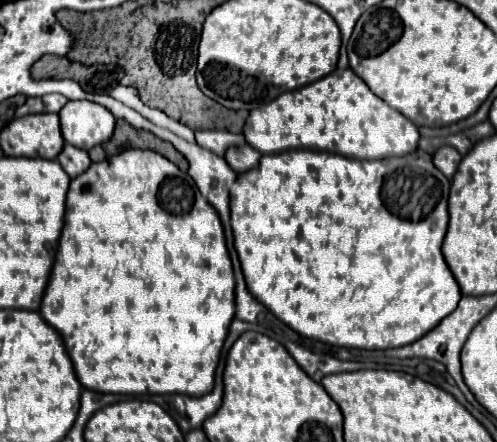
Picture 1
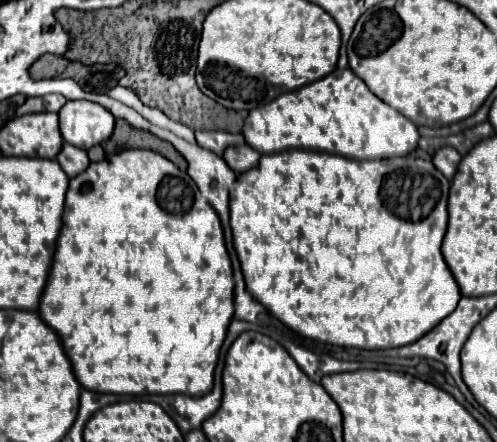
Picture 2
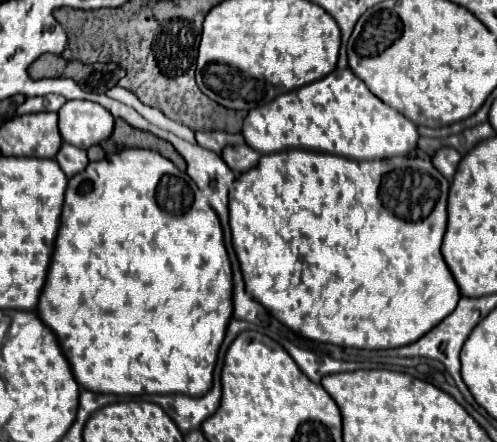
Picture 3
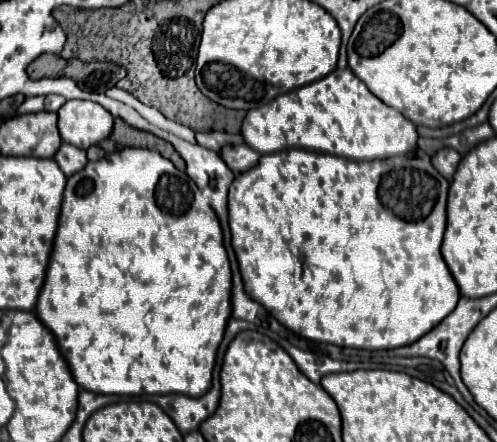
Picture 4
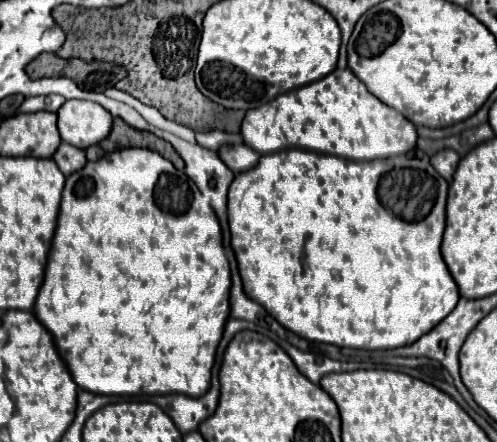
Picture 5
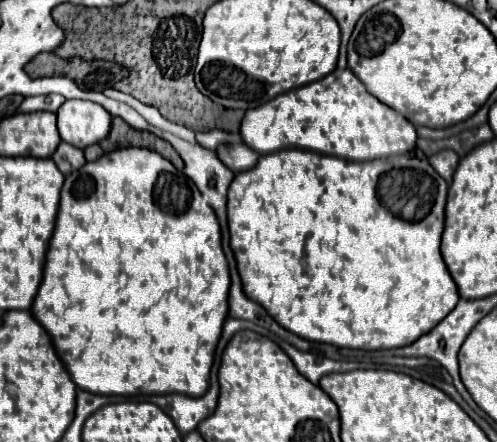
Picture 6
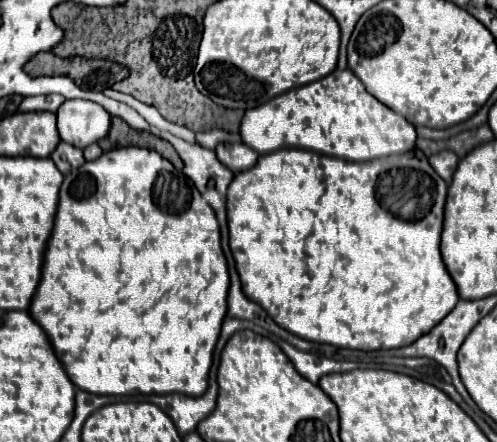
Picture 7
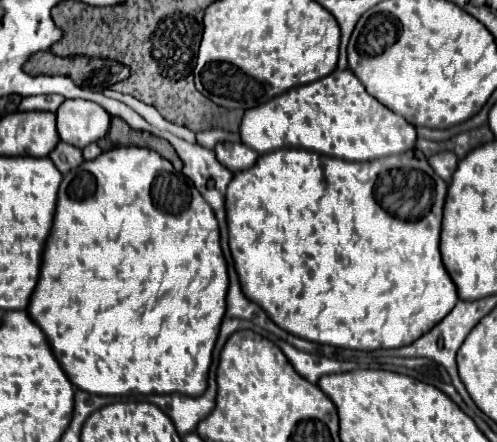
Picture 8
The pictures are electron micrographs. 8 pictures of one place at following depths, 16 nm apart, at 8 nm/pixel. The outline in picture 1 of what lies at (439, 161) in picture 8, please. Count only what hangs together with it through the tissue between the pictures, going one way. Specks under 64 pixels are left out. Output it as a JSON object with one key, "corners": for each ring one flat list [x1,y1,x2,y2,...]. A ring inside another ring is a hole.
{"corners":[[442,146,442,148,438,148,436,154,434,154,434,166,436,166,448,180,452,180,454,172,456,172,456,168,458,168,458,164,460,164,460,160,462,160,462,156,460,156,458,150,452,148,452,146]]}

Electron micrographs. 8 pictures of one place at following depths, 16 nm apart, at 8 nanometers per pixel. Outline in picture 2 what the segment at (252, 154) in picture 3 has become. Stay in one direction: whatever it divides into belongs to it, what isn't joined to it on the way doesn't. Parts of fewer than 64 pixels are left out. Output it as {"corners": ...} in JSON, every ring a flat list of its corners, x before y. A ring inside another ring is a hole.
{"corners":[[248,144,242,146,228,146,222,154,222,158,226,160,226,164,236,172,242,174,248,168,254,168,260,160,260,152,256,152,254,148,250,148]]}

